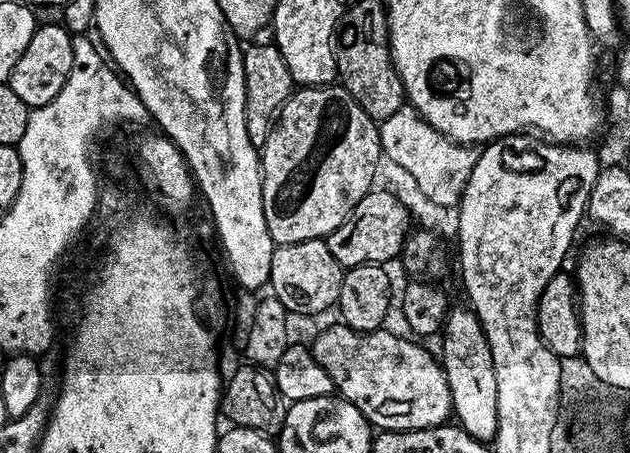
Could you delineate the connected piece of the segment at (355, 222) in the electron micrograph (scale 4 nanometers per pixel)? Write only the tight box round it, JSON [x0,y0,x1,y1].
[326,191,413,269]

